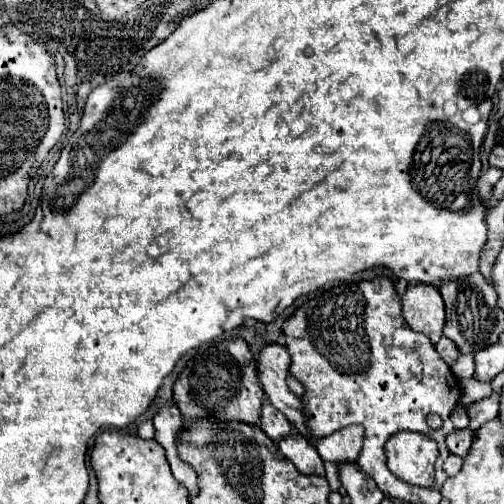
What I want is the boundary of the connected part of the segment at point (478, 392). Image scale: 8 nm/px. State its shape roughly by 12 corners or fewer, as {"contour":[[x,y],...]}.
{"contour":[[476,377],[460,381],[460,405],[476,403],[492,393],[490,383]]}

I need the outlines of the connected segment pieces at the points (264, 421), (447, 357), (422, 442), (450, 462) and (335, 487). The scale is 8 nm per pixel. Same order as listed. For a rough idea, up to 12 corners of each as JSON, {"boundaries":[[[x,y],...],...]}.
{"boundaries":[[[270,403],[262,405],[260,429],[278,441],[292,425]],[[448,337],[436,343],[438,355],[450,367],[456,363],[460,349]],[[398,431],[386,441],[388,469],[431,487],[438,445],[424,433]],[[450,455],[444,463],[448,477],[456,475],[462,467],[462,457]],[[325,462],[326,479],[332,491],[341,483],[334,462]]]}

